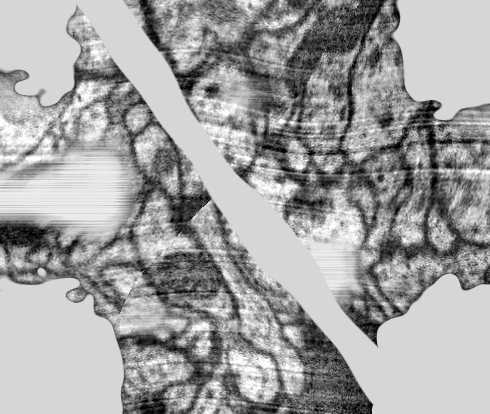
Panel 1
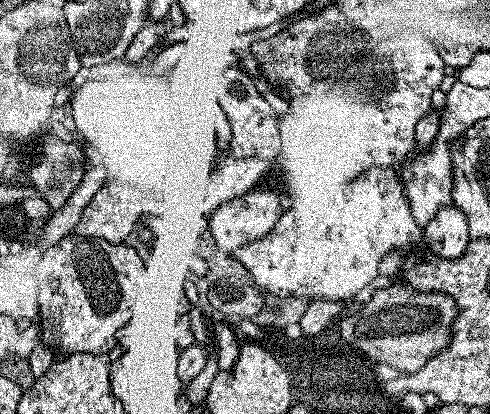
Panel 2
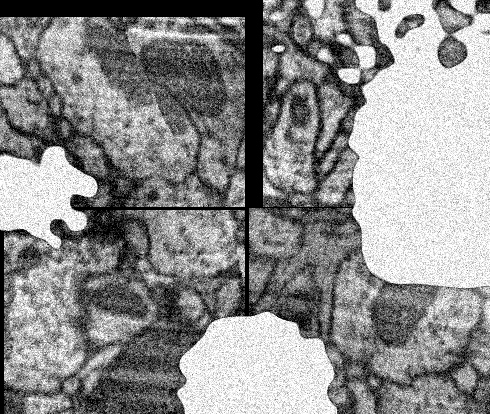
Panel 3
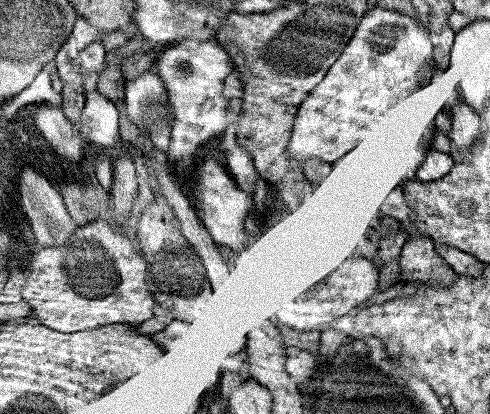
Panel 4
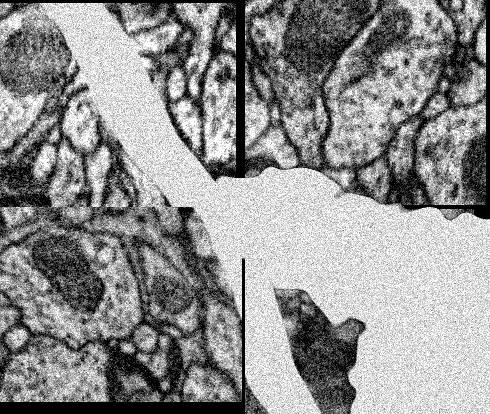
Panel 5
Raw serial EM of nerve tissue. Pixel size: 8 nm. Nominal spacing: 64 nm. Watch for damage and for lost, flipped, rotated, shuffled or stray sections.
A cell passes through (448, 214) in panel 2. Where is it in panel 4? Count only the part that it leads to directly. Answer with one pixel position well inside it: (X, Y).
(467, 266)

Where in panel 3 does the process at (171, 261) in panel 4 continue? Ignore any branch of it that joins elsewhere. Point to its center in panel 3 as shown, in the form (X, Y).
(295, 314)

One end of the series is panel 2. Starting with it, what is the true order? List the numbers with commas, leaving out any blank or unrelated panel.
2, 3, 5, 1, 4

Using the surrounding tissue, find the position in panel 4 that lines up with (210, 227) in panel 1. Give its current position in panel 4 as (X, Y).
(193, 228)

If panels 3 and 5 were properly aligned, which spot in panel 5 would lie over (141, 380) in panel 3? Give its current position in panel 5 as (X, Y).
(335, 394)

